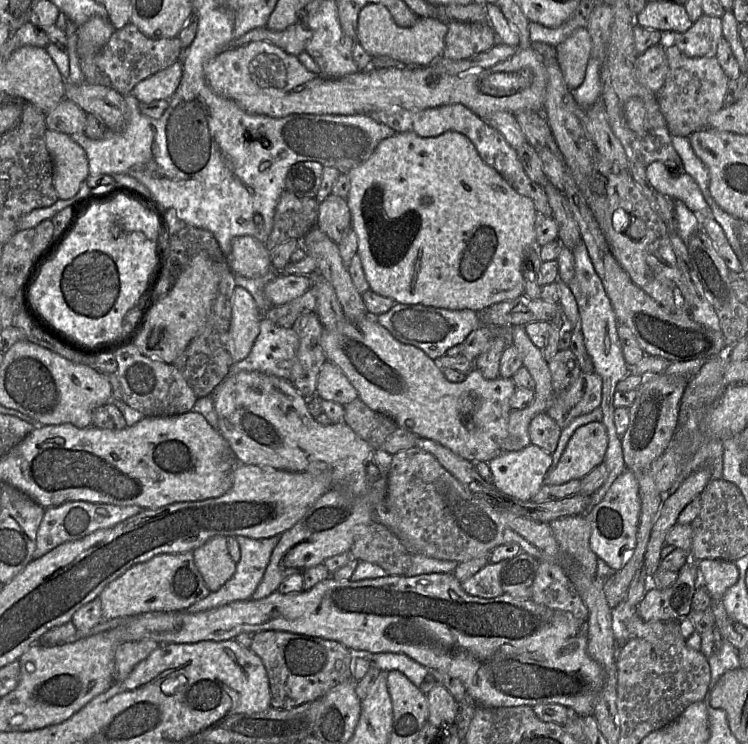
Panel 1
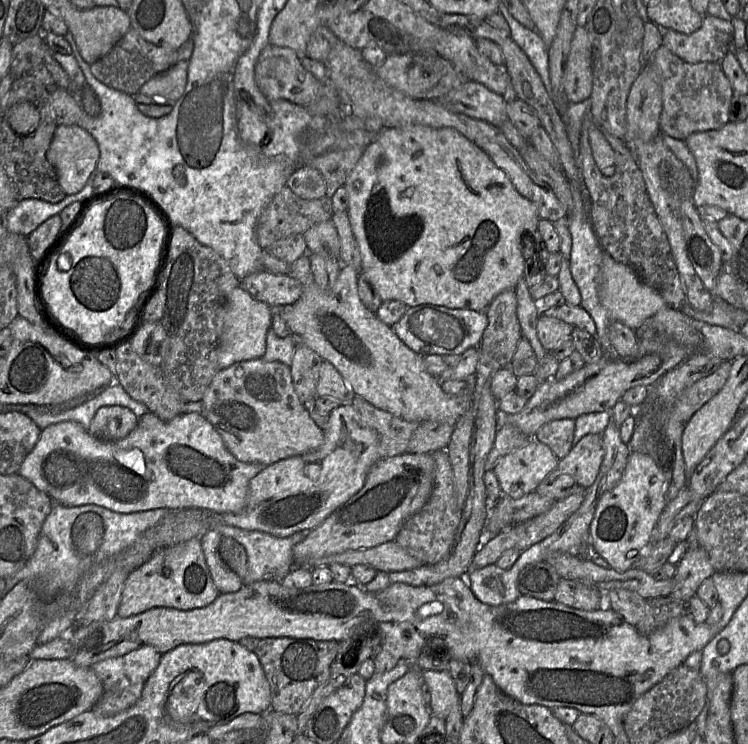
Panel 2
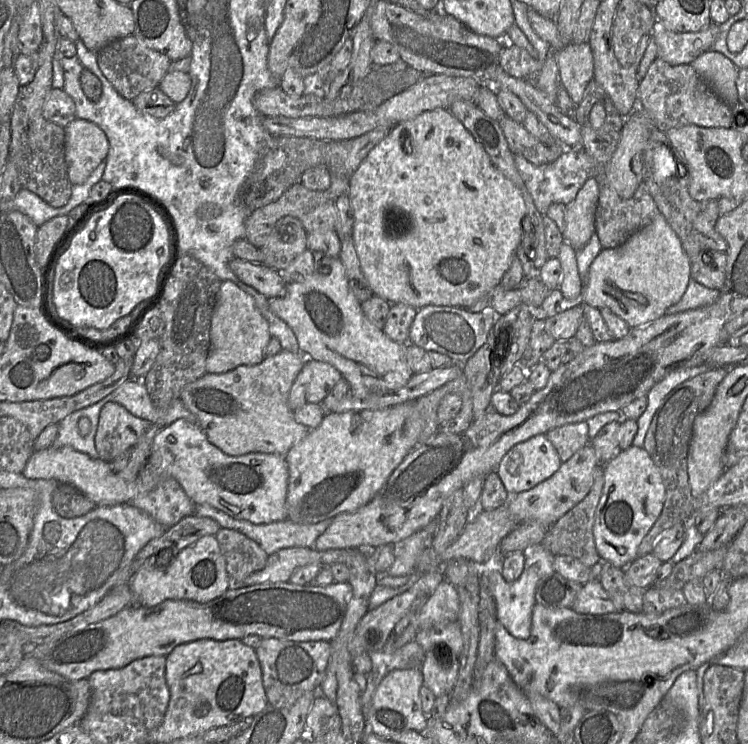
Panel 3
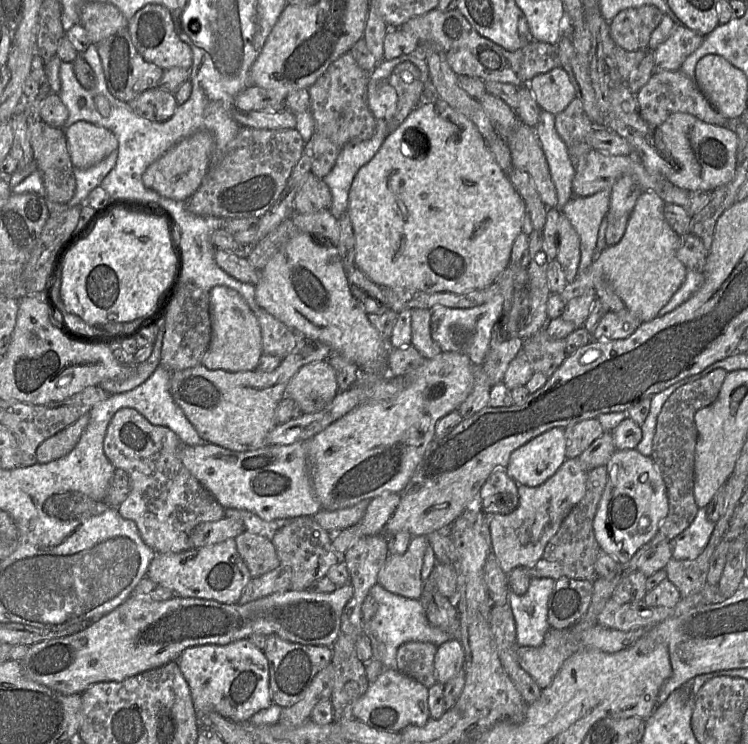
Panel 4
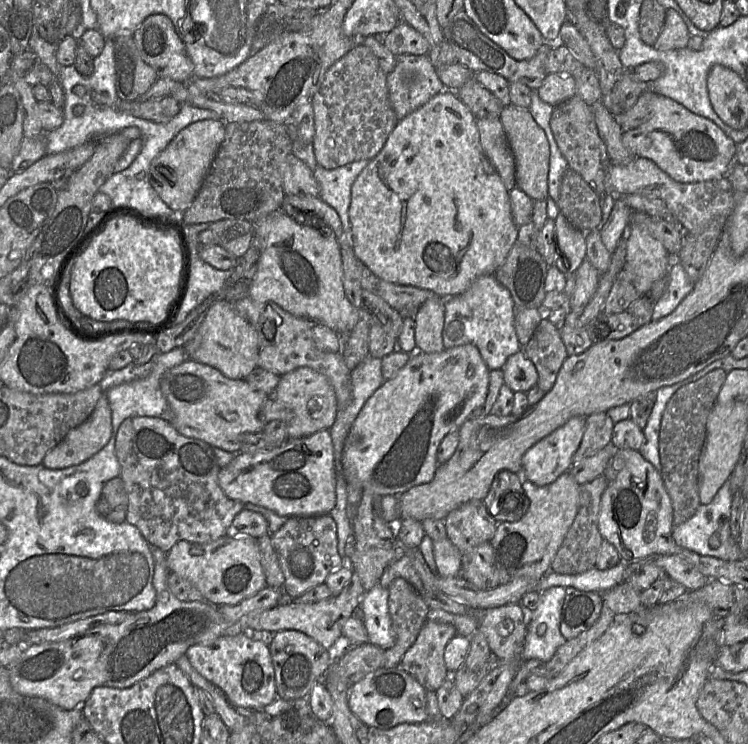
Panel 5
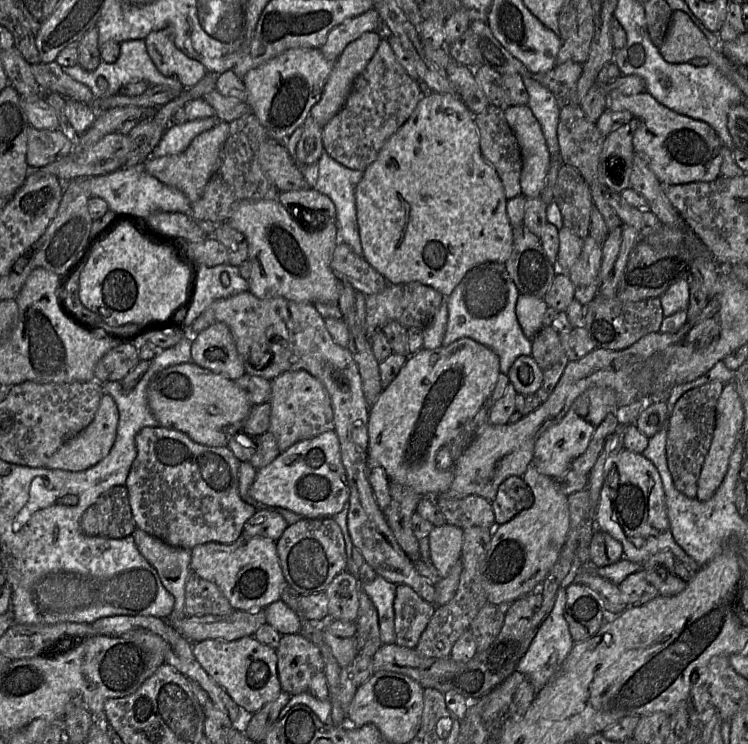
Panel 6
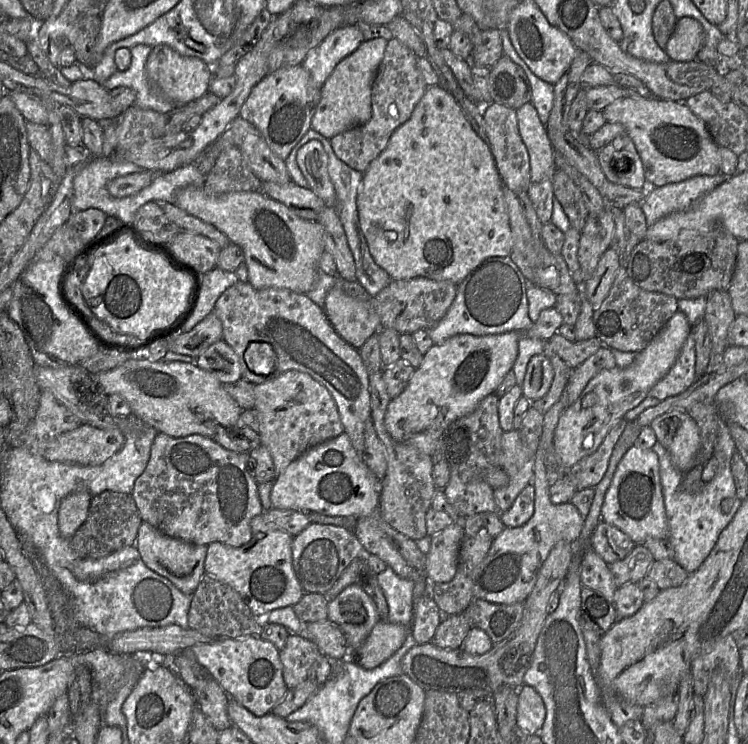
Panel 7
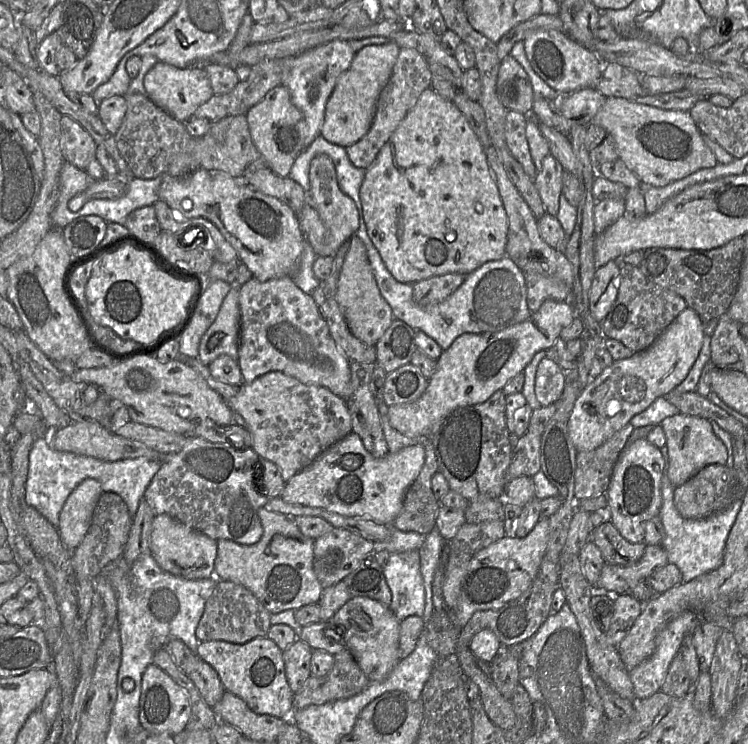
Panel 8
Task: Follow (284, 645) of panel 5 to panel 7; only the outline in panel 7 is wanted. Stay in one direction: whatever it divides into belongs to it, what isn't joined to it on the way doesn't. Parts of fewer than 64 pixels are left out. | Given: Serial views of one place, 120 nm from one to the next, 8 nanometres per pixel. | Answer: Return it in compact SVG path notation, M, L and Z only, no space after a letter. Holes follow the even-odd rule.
M290 634L284 648L279 651L287 688L293 689L306 681L312 665L322 655L310 639L299 634Z

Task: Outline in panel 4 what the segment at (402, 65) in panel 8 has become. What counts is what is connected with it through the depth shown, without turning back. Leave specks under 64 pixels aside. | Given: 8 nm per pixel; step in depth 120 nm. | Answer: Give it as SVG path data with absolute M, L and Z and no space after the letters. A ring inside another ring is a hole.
M348 51L331 63L309 87L310 110L314 120L311 172L316 177L322 179L331 171L339 152L346 144L365 140L373 135L376 119L367 103L370 74L371 72L358 65Z

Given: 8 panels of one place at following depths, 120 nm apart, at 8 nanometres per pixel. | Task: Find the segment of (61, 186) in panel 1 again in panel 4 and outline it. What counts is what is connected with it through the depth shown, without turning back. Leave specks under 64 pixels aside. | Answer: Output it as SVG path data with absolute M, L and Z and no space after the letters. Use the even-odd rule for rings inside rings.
M78 121L64 130L73 166L87 169L118 148L118 139L110 130L86 121Z

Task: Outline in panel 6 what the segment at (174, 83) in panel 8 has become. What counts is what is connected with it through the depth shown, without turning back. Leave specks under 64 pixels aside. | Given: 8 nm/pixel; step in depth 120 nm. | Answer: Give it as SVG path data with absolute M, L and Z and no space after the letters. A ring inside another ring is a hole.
M171 27L152 31L144 41L158 71L177 79L184 88L192 88L208 73L202 63L189 58L176 47Z

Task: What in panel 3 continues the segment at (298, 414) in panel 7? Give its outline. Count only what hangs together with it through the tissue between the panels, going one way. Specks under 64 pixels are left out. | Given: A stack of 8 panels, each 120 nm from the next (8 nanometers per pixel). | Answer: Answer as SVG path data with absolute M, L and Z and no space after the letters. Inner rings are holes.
M309 359L306 362L311 378L306 389L307 403L321 404L334 386L341 380L342 374L326 362Z

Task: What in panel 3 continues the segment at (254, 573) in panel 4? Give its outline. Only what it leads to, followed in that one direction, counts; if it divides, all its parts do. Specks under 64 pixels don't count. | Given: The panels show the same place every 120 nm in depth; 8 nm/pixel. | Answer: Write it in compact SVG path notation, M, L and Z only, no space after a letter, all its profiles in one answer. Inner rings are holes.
M221 528L215 535L225 559L226 570L236 583L264 568L269 555L244 534Z

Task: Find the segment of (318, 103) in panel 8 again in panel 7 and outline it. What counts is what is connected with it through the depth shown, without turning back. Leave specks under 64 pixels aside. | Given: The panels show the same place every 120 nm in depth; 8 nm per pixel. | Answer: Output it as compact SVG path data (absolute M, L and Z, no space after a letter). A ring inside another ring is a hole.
M347 25L331 32L319 45L311 49L301 64L310 74L312 82L321 88L336 65L345 57L353 53L364 41L361 25Z

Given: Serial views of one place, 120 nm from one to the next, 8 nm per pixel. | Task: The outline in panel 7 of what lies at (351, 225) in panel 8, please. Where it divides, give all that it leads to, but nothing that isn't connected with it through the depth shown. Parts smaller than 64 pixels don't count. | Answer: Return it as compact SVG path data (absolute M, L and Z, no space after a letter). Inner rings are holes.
M316 139L308 141L298 150L296 160L309 188L326 206L334 206L336 193L328 174L328 155L321 142Z

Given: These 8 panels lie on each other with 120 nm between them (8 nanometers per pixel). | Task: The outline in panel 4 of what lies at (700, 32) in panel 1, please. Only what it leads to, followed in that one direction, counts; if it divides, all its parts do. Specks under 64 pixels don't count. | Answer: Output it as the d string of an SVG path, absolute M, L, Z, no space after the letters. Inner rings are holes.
M675 23L670 36L654 52L654 72L679 70L685 59L703 42L704 36Z

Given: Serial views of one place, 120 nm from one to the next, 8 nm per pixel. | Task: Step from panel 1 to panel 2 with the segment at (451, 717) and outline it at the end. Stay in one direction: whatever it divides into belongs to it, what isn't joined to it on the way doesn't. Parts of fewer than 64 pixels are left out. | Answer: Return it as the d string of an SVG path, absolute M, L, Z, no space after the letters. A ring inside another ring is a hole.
M424 670L422 676L431 691L429 704L431 714L446 720L453 706L460 701L460 694L456 690L450 673Z

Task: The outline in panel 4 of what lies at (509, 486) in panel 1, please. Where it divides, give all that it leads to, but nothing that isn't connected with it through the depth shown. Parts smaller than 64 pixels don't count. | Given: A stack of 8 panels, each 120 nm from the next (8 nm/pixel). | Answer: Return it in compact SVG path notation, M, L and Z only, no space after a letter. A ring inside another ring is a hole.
M552 428L514 450L505 470L518 485L537 487L566 460L564 428Z

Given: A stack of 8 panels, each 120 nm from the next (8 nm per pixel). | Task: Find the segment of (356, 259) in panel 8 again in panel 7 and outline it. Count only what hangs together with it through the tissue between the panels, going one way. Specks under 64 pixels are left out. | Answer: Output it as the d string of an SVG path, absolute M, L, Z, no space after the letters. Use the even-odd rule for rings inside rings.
M337 285L326 296L324 313L337 334L357 349L380 330L380 318L370 300L351 297Z

